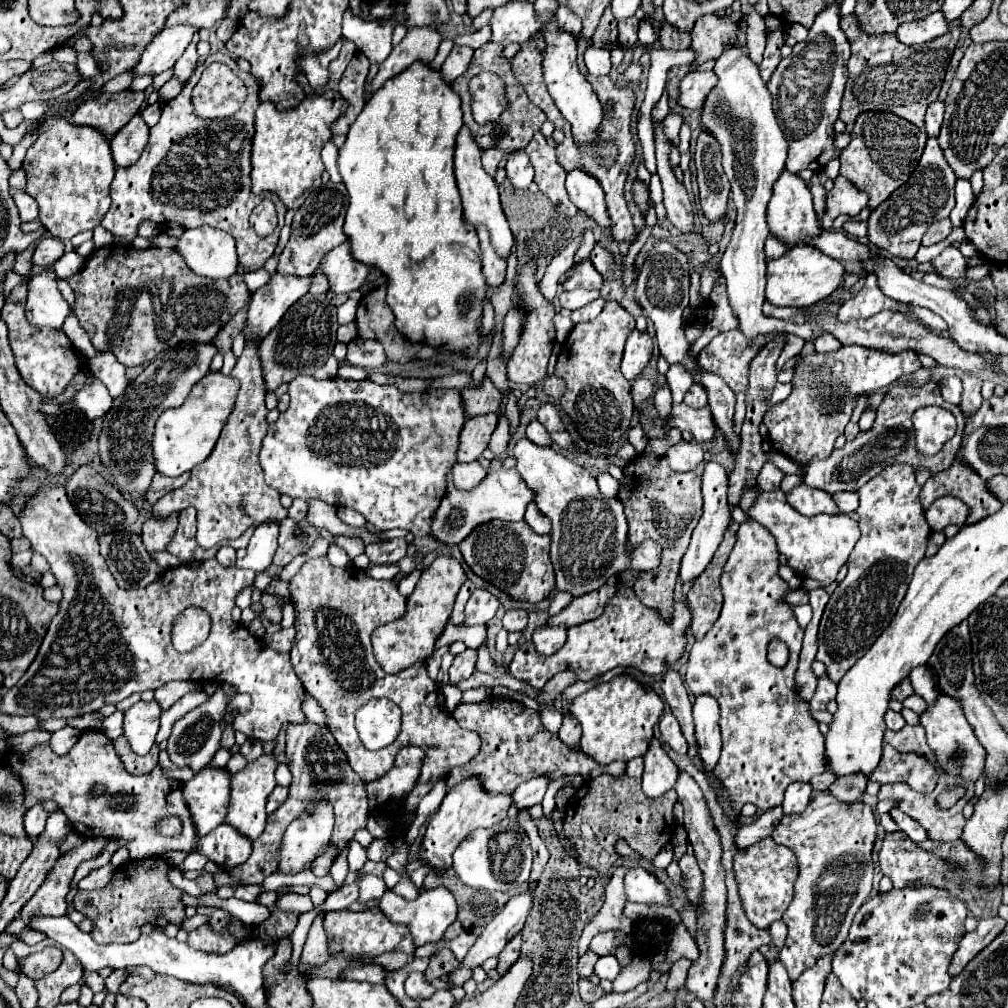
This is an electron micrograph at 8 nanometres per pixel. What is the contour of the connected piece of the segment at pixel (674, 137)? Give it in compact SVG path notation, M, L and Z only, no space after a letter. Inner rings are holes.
M670 114L670 116L666 116L666 120L664 120L664 134L666 134L672 142L678 142L678 130L680 130L680 126L682 126L682 116Z

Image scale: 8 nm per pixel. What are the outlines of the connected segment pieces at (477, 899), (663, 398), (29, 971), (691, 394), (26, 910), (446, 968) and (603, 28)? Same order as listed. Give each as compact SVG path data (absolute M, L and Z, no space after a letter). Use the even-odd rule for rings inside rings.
M452 870L444 874L428 874L424 878L424 888L436 888L446 886L458 902L458 922L464 926L464 930L470 930L472 934L480 936L484 926L506 906L510 900L504 892L486 892L464 886Z
M666 384L656 390L656 394L654 394L654 406L658 410L658 416L668 416L670 414L672 398L670 398L670 388Z
M44 948L40 952L34 952L22 960L18 960L18 972L26 974L28 978L44 978L44 974L50 974L56 970L62 962L62 950L60 948Z
M692 384L690 390L684 396L684 404L688 404L690 408L704 408L706 406L706 392L700 384Z
M90 838L88 842L82 842L76 850L68 850L60 854L56 860L56 866L46 874L42 886L36 890L36 894L30 898L30 902L22 908L22 920L32 916L64 916L66 914L66 896L70 892L70 882L74 878L74 872L82 860L96 858L106 846L106 838Z
M442 948L434 956L430 956L430 966L424 974L426 974L428 982L434 982L436 978L442 978L444 974L448 974L456 964L460 964L460 962L454 958L454 954L450 950Z
M608 6L600 18L600 24L598 24L594 36L592 36L592 42L596 48L600 48L604 42L614 42L616 38L618 38L618 22Z

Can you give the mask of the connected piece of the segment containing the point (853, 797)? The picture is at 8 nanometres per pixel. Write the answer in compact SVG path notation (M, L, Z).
M864 774L836 778L836 782L832 782L832 786L830 786L830 794L834 794L842 802L856 802L864 794L866 782L868 782L868 778L864 778Z

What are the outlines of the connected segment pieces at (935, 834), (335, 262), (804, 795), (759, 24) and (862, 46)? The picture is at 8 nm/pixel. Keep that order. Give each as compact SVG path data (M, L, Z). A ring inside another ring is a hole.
M944 774L944 776L940 776L938 783L936 785L936 790L932 792L932 794L918 794L918 792L914 792L908 784L884 784L882 788L880 788L880 792L878 792L878 800L886 800L886 798L896 798L898 800L898 808L902 810L902 812L906 812L910 818L914 818L916 822L920 822L922 826L924 826L924 830L928 832L928 838L932 838L932 840L942 840L942 842L952 842L952 840L958 840L960 838L960 832L962 832L962 826L964 826L964 822L966 822L966 818L962 816L962 808L964 808L964 804L968 804L970 802L970 798L974 796L974 782L964 782L961 776L950 776L950 774ZM954 786L966 786L968 788L968 794L952 808L952 810L940 810L938 806L936 806L936 796L947 787Z
M348 242L324 254L318 270L328 278L328 288L336 294L348 294L352 290L358 290L364 284L366 276L372 272L370 266L352 260L348 252Z
M804 782L790 784L786 788L786 796L784 796L784 802L782 802L784 814L802 812L808 806L810 798L812 798L812 786L810 784L804 784Z
M752 10L748 14L744 14L746 18L746 24L748 24L748 30L746 30L746 46L748 46L748 54L750 58L760 64L762 62L762 54L764 54L764 46L766 46L766 26L764 26L764 18Z
M850 14L842 18L840 28L844 30L850 46L852 56L848 60L848 82L842 98L840 120L846 126L852 126L854 120L868 110L884 110L892 112L918 128L924 128L924 114L926 108L936 102L948 62L960 40L960 28L950 28L940 38L920 44L920 46L904 46L892 34L884 36L870 36L860 30L856 16Z

